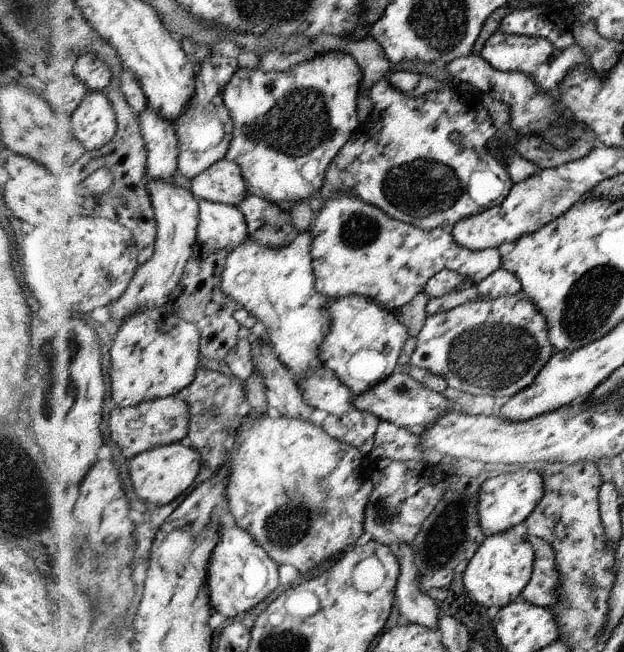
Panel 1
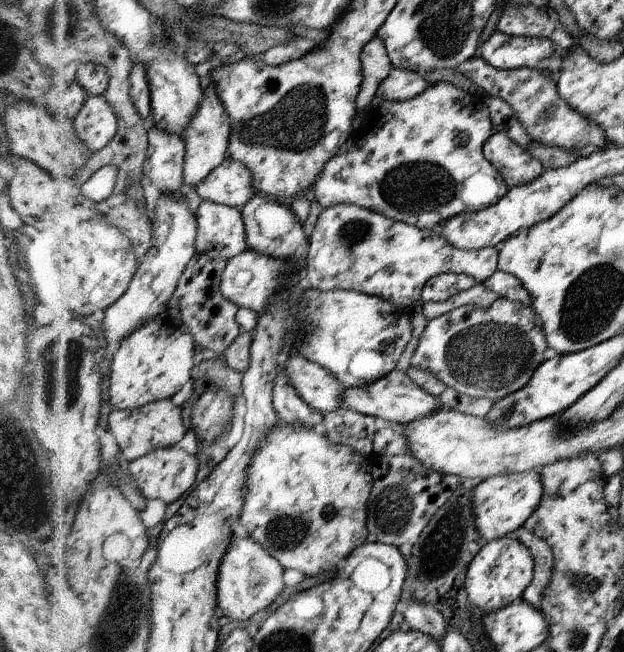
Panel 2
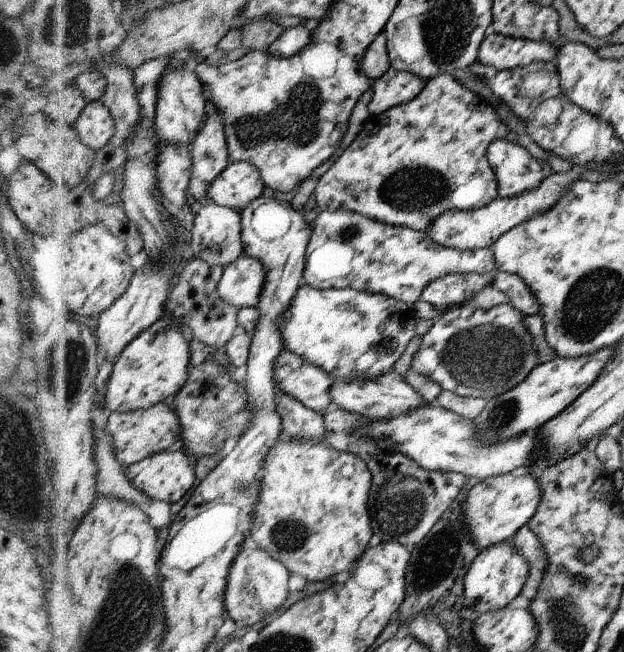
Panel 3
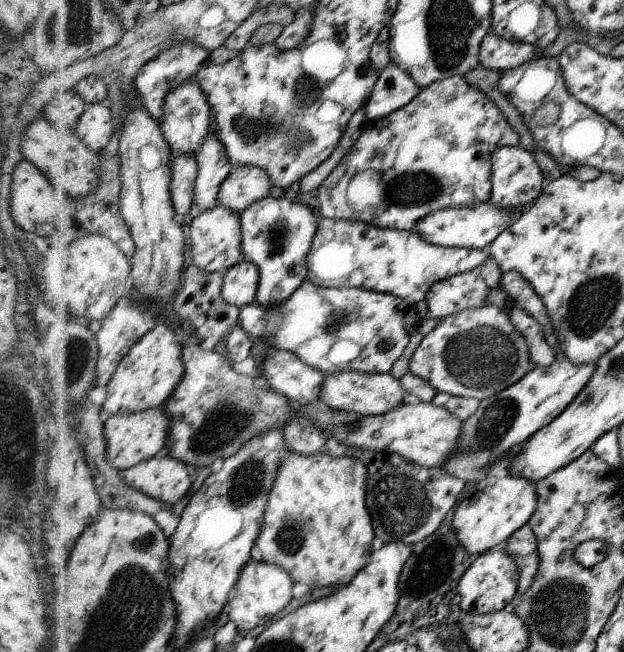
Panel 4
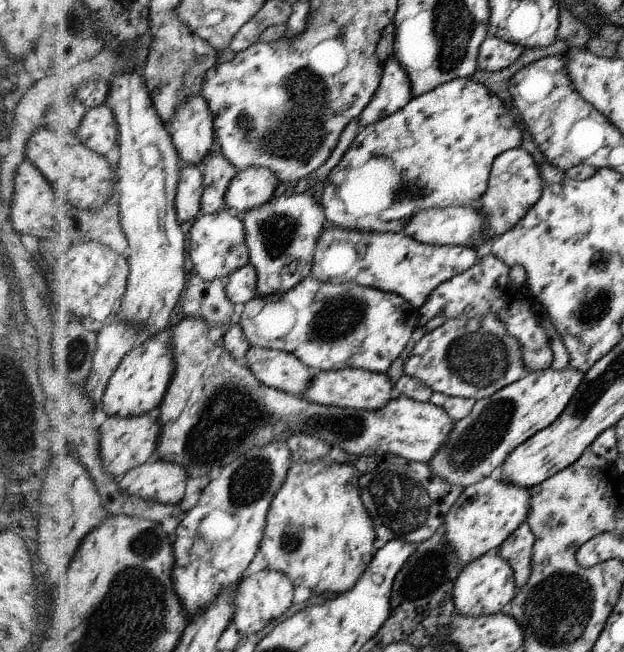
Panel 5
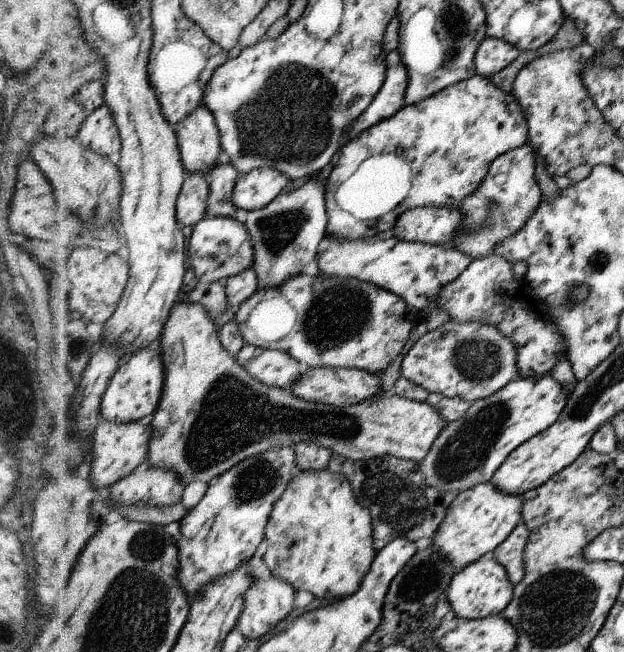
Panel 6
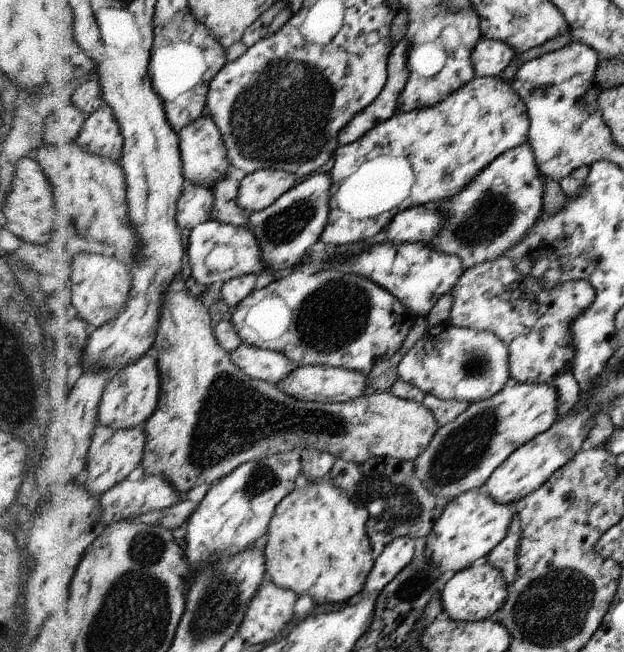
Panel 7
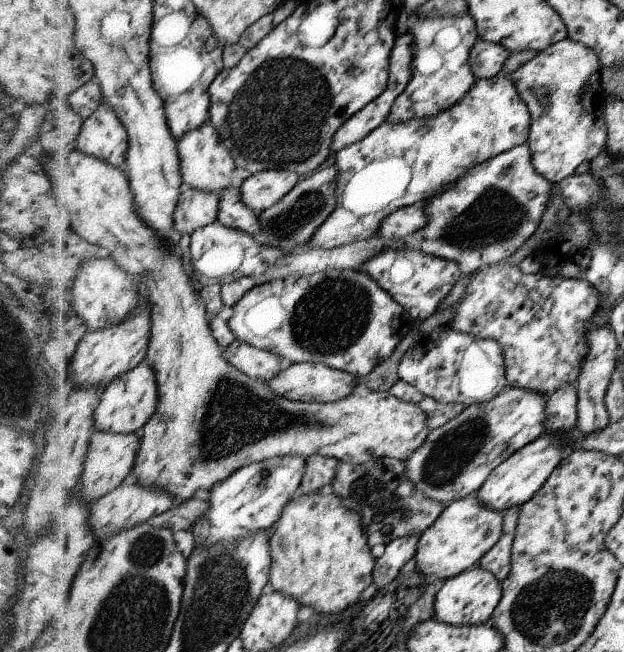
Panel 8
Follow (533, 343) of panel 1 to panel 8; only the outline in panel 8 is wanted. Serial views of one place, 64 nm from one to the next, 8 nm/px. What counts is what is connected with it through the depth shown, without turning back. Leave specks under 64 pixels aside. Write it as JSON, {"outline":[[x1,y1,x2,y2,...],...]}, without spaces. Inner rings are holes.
{"outline":[[451,326,430,334,422,333,411,341,397,373,400,379,417,387,424,397,444,404,460,403,465,407,490,402,508,385,503,347,495,340,460,333]]}

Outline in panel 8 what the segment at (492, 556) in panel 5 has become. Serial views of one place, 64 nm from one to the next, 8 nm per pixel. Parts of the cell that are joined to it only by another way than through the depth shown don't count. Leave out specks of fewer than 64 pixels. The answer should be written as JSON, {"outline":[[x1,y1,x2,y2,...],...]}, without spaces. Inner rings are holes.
{"outline":[[476,563,443,582,436,593,433,618,456,626,484,625,490,621,502,598,502,582]]}

